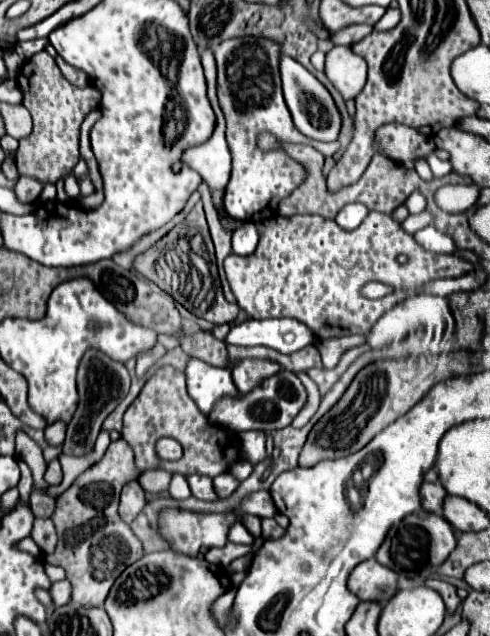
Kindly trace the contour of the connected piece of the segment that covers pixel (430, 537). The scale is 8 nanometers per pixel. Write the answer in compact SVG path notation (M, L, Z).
M418 511L416 515L408 515L404 523L392 527L388 539L384 541L384 547L380 547L380 551L376 553L376 561L390 567L396 573L398 571L404 573L406 577L414 577L414 573L422 571L424 575L430 575L428 571L442 565L454 549L456 549L456 535L452 525L440 515Z

